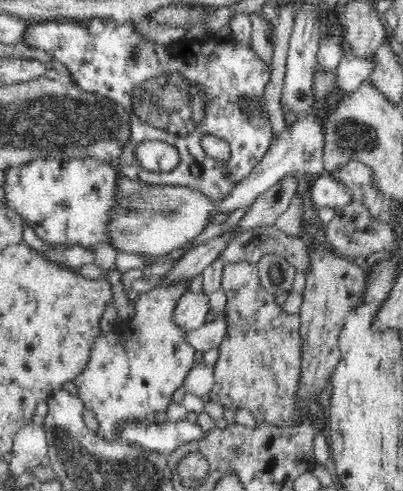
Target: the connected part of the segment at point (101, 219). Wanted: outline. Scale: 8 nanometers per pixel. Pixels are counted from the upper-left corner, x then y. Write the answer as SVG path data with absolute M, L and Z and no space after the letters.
M96 157L70 159L36 158L23 164L12 166L4 171L4 198L7 206L14 209L34 230L36 236L50 244L61 244L65 248L82 246L92 251L102 244L110 244L110 214L114 204L118 204L116 186L119 172L110 163Z

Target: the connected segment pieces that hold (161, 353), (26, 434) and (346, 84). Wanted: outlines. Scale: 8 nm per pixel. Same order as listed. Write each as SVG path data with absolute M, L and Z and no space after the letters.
M161 280L157 283L155 288L151 291L140 293L138 299L134 303L134 314L130 316L129 319L124 320L120 323L120 326L112 328L109 332L101 332L101 335L97 336L97 339L90 345L90 358L88 359L88 366L82 369L82 372L76 376L74 384L78 388L76 396L78 399L84 403L84 409L94 412L96 420L98 420L98 436L109 442L120 441L121 436L119 436L119 429L126 424L126 422L146 422L146 420L153 421L156 412L166 413L169 405L173 402L173 394L178 388L184 385L187 375L190 373L196 364L196 349L186 341L187 331L178 327L174 323L174 308L176 308L176 302L189 291L190 281L180 281L179 283L174 283L173 285L166 285L162 283Z
M31 420L16 432L13 442L9 472L20 475L42 464L49 450L48 438L43 426Z
M346 56L342 59L335 70L337 94L354 92L364 80L369 80L374 66L376 66L375 56L370 58Z

